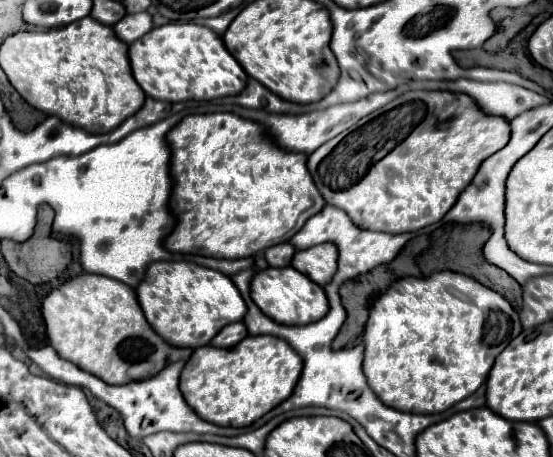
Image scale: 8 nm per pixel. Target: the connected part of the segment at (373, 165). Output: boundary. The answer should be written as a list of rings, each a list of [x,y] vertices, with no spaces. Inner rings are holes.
[[[403,94],[403,102],[417,100],[427,106],[427,114],[419,128],[395,148],[387,148],[383,132],[371,132],[373,126],[361,120],[347,132],[325,142],[307,160],[307,168],[323,200],[345,210],[359,228],[401,234],[417,232],[427,224],[439,222],[473,180],[481,162],[509,142],[509,122],[485,114],[467,94]],[[381,152],[389,154],[381,158]]]

